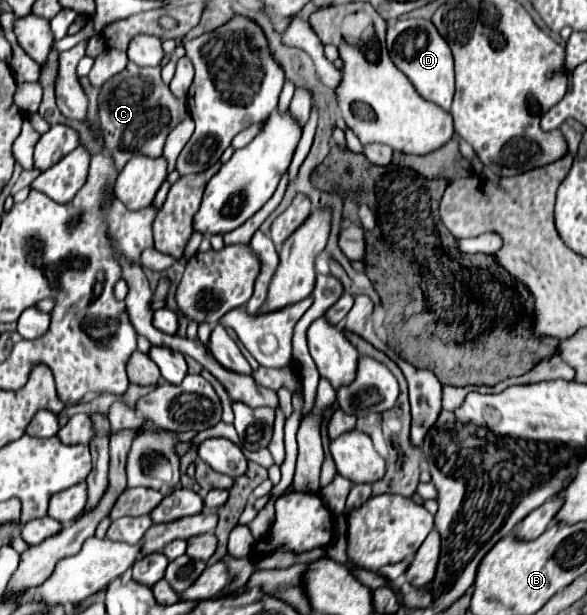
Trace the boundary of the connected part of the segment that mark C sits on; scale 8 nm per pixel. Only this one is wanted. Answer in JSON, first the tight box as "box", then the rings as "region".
{"box":[99,63,189,171],"region":[[[127,63],[125,71],[113,75],[107,83],[101,85],[99,95],[99,127],[103,133],[105,149],[111,153],[115,167],[121,171],[129,159],[135,155],[159,157],[163,145],[173,127],[189,117],[187,103],[173,97],[169,87],[161,81],[161,67],[137,67]]]}

